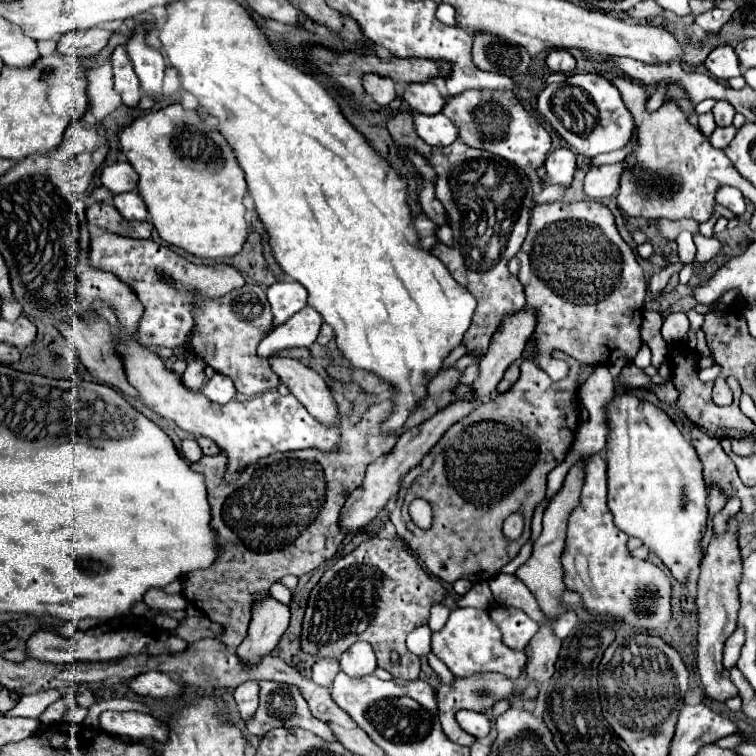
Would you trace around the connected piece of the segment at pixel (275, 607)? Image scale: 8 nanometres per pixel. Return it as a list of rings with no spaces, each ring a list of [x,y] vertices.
[[[272,596],[256,604],[252,610],[248,636],[236,650],[238,658],[246,666],[258,664],[262,656],[270,654],[278,646],[282,634],[288,628],[288,622],[290,622],[290,608],[276,602]]]

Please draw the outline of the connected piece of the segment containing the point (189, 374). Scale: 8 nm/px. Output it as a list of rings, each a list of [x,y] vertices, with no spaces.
[[[196,356],[188,358],[188,368],[186,368],[186,372],[182,374],[182,382],[184,382],[188,388],[192,388],[192,390],[200,390],[200,386],[202,386],[204,380],[206,380],[204,368],[206,368],[206,364],[204,364],[202,358],[196,358]]]

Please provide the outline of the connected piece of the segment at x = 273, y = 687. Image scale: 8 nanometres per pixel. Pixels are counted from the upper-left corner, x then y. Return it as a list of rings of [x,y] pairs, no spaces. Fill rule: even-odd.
[[[260,680],[258,684],[260,684],[260,708],[258,708],[256,716],[246,724],[250,734],[266,736],[272,728],[282,728],[282,726],[284,728],[292,728],[292,726],[298,726],[298,728],[304,728],[304,730],[312,730],[312,732],[320,734],[326,740],[334,740],[328,724],[322,724],[322,720],[316,720],[310,714],[310,708],[308,708],[306,700],[302,698],[302,694],[300,694],[300,690],[296,686],[282,684],[282,682],[272,682],[272,680]]]

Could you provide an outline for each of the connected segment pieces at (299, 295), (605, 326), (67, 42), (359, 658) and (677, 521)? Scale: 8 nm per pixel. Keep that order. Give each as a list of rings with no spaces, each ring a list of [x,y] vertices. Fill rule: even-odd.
[[[274,282],[266,294],[272,306],[274,326],[284,324],[290,316],[300,312],[308,304],[308,292],[298,282]]]
[[[552,202],[536,204],[530,216],[530,228],[522,250],[516,254],[520,258],[520,282],[526,288],[528,306],[538,308],[538,326],[532,334],[534,360],[542,370],[548,370],[552,362],[552,352],[560,350],[576,358],[580,364],[602,364],[610,366],[616,358],[634,358],[640,340],[642,308],[646,298],[646,280],[636,256],[630,246],[622,240],[616,230],[612,212],[596,202]]]
[[[92,28],[92,30],[76,30],[70,34],[64,34],[56,46],[56,50],[62,56],[72,56],[72,58],[90,58],[98,54],[106,44],[108,44],[110,32]]]
[[[368,642],[352,644],[340,658],[340,668],[354,678],[368,676],[376,670],[376,656]]]
[[[620,392],[620,394],[614,394],[614,398],[606,404],[606,424],[608,424],[608,438],[606,438],[606,464],[608,464],[608,508],[614,516],[614,524],[626,532],[628,536],[636,536],[640,538],[672,572],[672,576],[680,582],[686,582],[688,578],[688,572],[690,568],[698,568],[700,566],[700,560],[702,560],[702,546],[700,546],[700,540],[706,532],[706,526],[708,526],[708,492],[706,492],[706,484],[704,484],[704,478],[702,478],[702,464],[696,456],[696,450],[692,448],[690,440],[678,430],[678,426],[674,424],[674,420],[662,410],[658,408],[656,404],[652,402],[646,402],[646,400],[640,400],[638,396],[630,394],[630,392]]]

